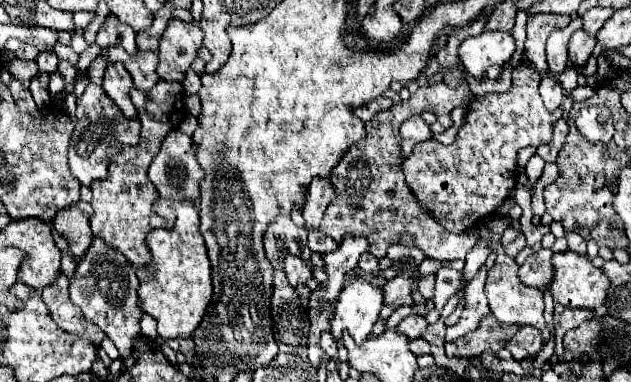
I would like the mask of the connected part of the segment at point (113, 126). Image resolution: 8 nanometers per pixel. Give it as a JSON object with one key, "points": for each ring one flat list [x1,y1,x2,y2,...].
{"points":[[87,84,83,96,77,100,77,122,69,142,69,166,73,176,85,186,89,186,97,178,105,178,109,158,121,152,123,148,121,142,125,142,125,138,127,144,139,142,139,130,141,130,139,118,133,120,125,118,119,106,105,94,103,86]]}

